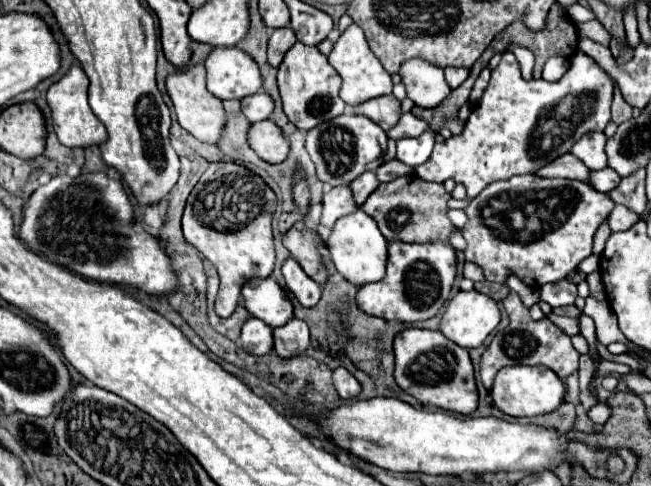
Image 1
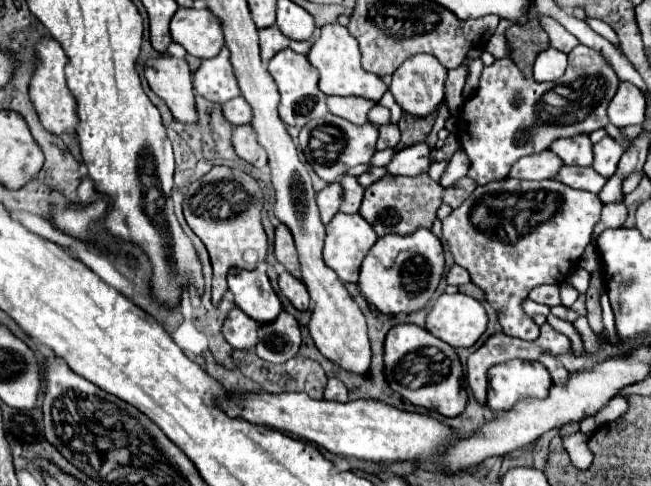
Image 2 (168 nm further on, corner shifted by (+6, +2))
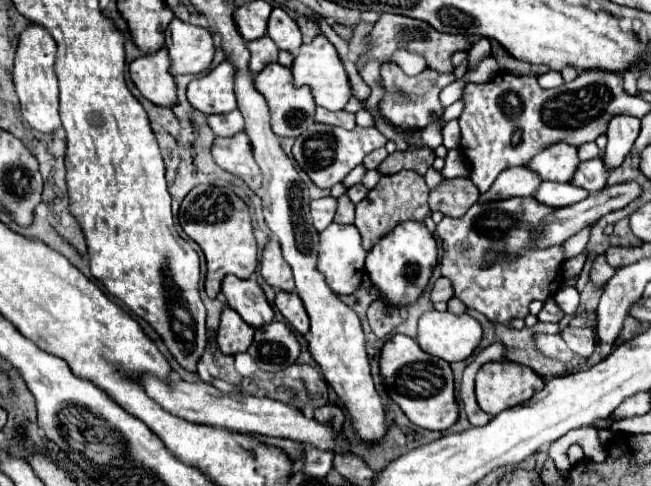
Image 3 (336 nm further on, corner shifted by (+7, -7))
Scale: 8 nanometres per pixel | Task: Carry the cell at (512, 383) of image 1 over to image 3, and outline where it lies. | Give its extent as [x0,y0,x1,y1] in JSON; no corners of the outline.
[476,362,544,416]

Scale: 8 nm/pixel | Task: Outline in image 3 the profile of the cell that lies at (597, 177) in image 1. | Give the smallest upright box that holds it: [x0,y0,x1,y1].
[534,182,592,208]

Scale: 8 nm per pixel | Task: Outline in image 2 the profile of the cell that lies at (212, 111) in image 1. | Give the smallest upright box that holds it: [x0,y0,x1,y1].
[145,55,197,123]

